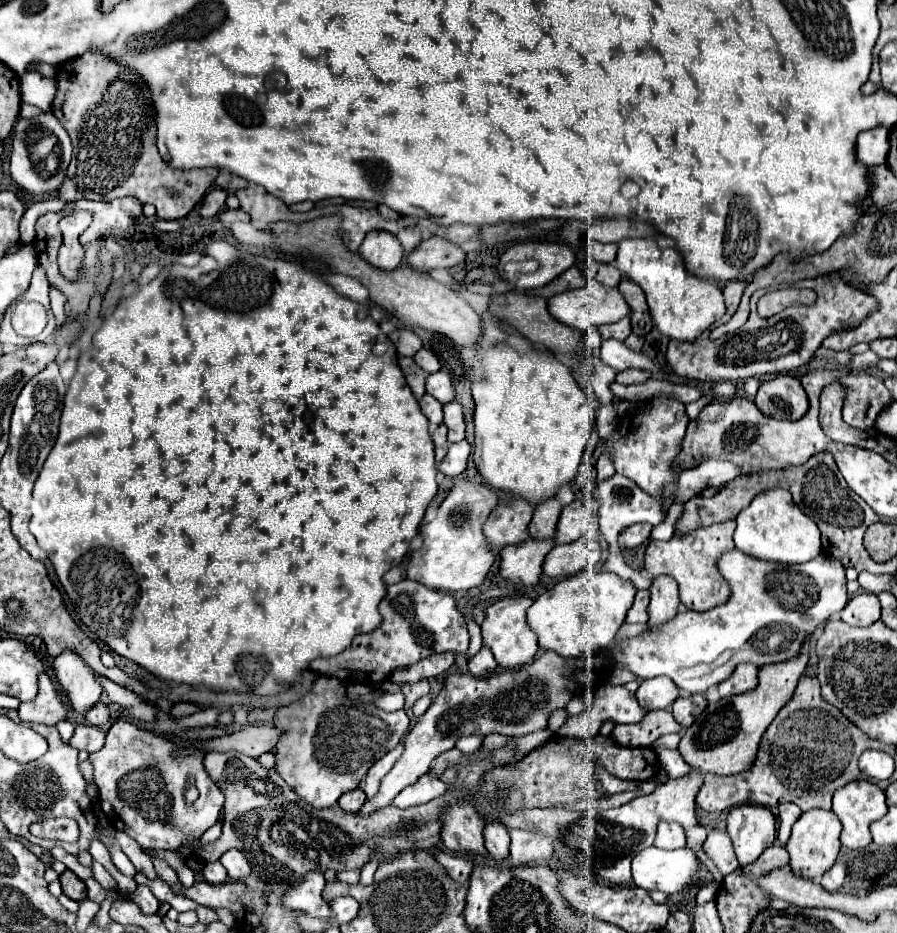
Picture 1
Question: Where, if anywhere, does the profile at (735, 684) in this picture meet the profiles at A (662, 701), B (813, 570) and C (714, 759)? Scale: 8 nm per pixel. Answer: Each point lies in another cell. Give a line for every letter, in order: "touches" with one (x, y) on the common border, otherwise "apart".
A: apart
B: touches (736, 669)
C: touches (749, 690)

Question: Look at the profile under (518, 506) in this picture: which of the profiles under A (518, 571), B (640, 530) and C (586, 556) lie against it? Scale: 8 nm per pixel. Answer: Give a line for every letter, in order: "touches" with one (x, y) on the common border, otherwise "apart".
A: touches (513, 545)
B: apart
C: apart

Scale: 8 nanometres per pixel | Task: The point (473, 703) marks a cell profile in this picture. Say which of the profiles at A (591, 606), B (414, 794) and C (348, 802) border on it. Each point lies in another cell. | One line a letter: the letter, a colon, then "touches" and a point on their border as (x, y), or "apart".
A: touches (556, 652)
B: touches (407, 785)
C: touches (362, 805)

